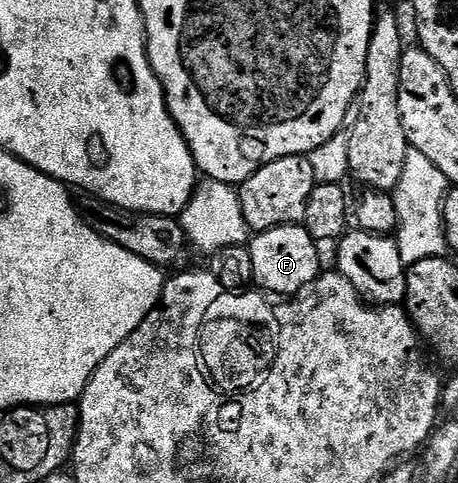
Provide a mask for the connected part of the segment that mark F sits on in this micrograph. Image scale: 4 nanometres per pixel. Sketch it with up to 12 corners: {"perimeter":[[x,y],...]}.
{"perimeter":[[302,224],[249,240],[255,284],[294,298],[321,274]]}

